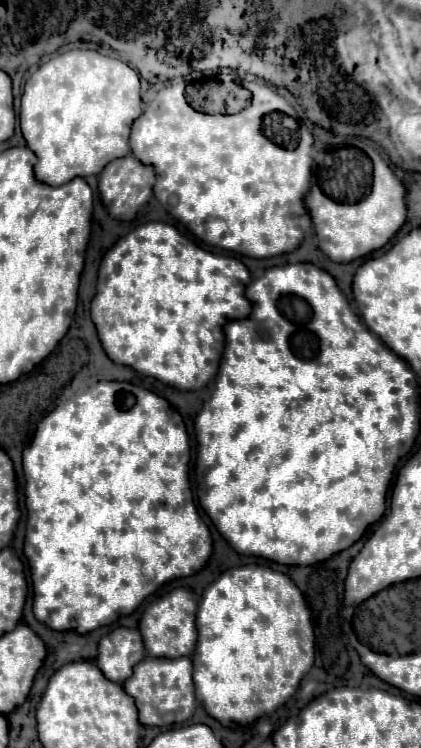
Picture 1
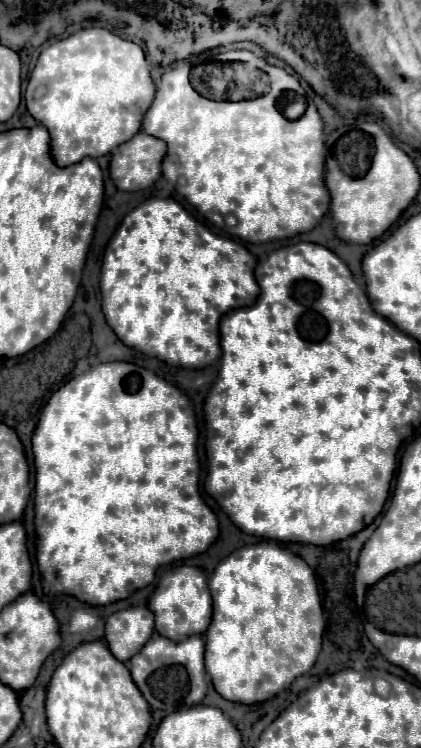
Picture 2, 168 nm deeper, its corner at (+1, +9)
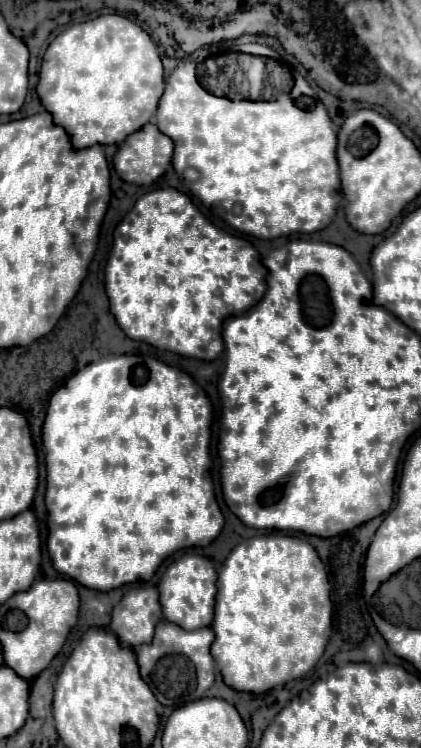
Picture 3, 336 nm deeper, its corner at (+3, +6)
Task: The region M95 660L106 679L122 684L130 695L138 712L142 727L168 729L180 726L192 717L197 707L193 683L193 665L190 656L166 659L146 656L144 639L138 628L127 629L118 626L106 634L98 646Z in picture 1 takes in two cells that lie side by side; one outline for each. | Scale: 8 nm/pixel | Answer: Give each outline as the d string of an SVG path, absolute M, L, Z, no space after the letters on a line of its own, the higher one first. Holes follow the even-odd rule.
M118 626L99 641L98 647L96 665L113 683L124 683L138 663L146 658L144 639L138 628Z
M149 656L143 658L133 669L129 679L122 683L125 693L135 702L140 725L145 728L168 729L187 722L196 711L198 704L192 676L193 665L190 656L177 659Z

